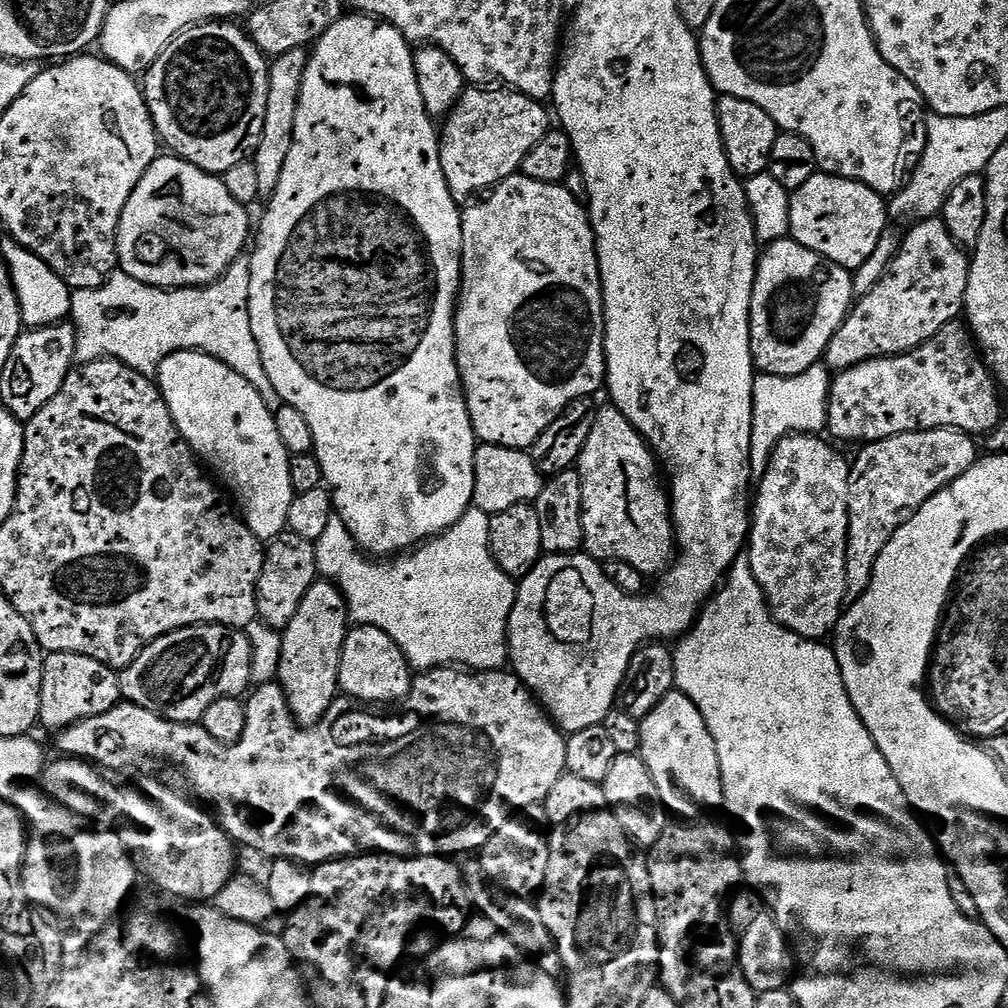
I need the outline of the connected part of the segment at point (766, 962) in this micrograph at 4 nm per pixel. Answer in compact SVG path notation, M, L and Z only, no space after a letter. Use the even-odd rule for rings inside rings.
M751 890L737 891L730 900L730 923L738 941L740 969L744 971L744 977L750 982L752 989L759 994L788 988L794 976L794 952L764 899Z

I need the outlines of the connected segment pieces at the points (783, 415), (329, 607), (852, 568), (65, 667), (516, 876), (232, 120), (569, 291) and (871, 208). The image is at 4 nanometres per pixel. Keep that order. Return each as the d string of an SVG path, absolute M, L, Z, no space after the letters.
M821 362L810 366L802 374L793 376L757 375L752 399L752 433L750 434L750 462L752 475L764 475L772 452L782 438L793 434L820 434L828 422L828 392L833 377L827 364Z
M317 579L306 590L306 598L298 606L298 614L294 614L290 626L282 629L284 641L278 683L286 694L292 717L302 726L317 724L338 699L342 646L349 631L348 603L340 589L330 580Z
M935 428L925 432L907 432L879 440L873 444L865 444L859 449L856 461L851 461L852 481L850 482L850 498L848 499L848 545L846 546L846 590L848 600L855 602L868 592L870 582L874 578L874 566L886 550L886 542L894 538L894 534L908 521L934 494L938 494L946 486L954 483L978 459L977 441L967 432L956 428Z
M49 652L44 657L42 694L40 695L39 723L51 730L68 728L80 720L106 714L121 703L120 677L117 669L106 666L94 658L69 652Z
M513 818L502 826L479 849L480 868L489 881L495 882L505 892L512 892L516 896L535 897L540 889L544 887L546 878L546 866L548 865L548 837L542 831L539 832L532 824L520 820L524 818Z
M209 22L198 24L195 28L187 28L182 34L175 36L158 54L158 58L148 67L148 71L143 73L142 87L144 90L144 101L148 103L148 109L152 115L152 121L156 127L156 135L162 141L169 153L175 154L180 159L198 166L203 172L213 174L223 174L230 170L230 166L238 166L238 162L249 159L255 153L258 142L262 138L262 126L266 122L266 98L268 97L268 70L270 67L269 57L260 52L258 46L251 39L248 32L243 27L239 28L236 22Z
M517 174L517 175L515 175L515 176L511 176L511 177L510 177L510 178L506 178L506 179L505 179L505 180L504 180L504 181L503 181L503 182L501 182L501 184L497 184L497 185L496 185L496 187L495 187L495 188L493 188L493 189L491 189L491 191L489 191L489 192L488 192L488 193L487 193L487 195L485 195L485 196L484 196L484 197L483 197L483 199L481 199L481 200L484 200L484 201L482 201L482 202L481 202L481 204L476 204L476 205L474 205L474 206L473 206L473 208L467 208L467 207L465 207L465 208L464 208L464 209L463 209L463 212L462 212L462 215L461 215L461 218L460 218L460 221L461 221L461 222L462 222L462 246L463 246L463 247L464 247L464 250L463 250L463 252L461 252L461 253L460 253L460 291L459 291L459 293L458 293L458 299L457 299L457 302L456 302L456 365L457 365L457 366L458 366L458 370L459 370L459 371L460 371L460 381L462 381L462 382L463 382L463 383L464 383L464 397L465 397L465 398L466 398L466 402L467 402L467 403L468 403L468 409L469 409L469 410L470 410L470 422L471 422L471 423L472 423L472 425L473 425L473 426L474 426L474 434L475 434L475 435L476 435L476 438L477 438L477 441L479 441L479 443L480 443L480 444L493 444L493 445L494 445L494 446L506 446L506 447L507 447L507 448L519 448L519 449L521 449L521 450L528 450L528 449L531 449L531 446L532 446L532 444L533 444L533 442L534 442L534 441L536 441L536 440L537 440L537 439L538 439L538 438L539 438L539 436L541 436L541 435L542 435L542 434L543 434L543 432L544 432L544 431L546 431L546 430L547 430L547 428L549 428L549 427L550 427L550 425L551 425L551 424L552 424L552 423L553 423L553 422L555 422L555 421L556 421L556 419L557 419L557 418L558 418L558 417L560 417L560 415L562 415L562 414L563 414L563 413L564 413L564 411L566 411L566 410L567 410L567 408L569 408L569 406L571 406L571 404L572 404L572 403L574 403L574 401L576 401L576 400L583 400L583 399L585 399L585 398L592 398L592 397L595 397L595 395L594 395L594 394L595 394L595 392L596 392L596 391L598 391L598 390L599 390L599 388L600 388L600 391L601 391L601 389L603 389L603 388L604 388L604 387L605 387L605 384L606 384L606 373L607 373L607 370L608 370L608 367L607 367L607 366L606 366L606 350L605 350L605 349L604 349L604 291L603 291L603 290L602 290L602 286L601 286L601 285L600 285L600 259L599 259L599 258L597 258L597 256L596 256L596 236L595 236L595 234L594 234L594 233L593 233L593 232L592 232L592 221L591 221L591 219L590 219L590 213L589 213L589 211L588 211L588 209L587 209L587 207L585 207L585 205L582 205L582 204L579 204L579 203L578 203L578 202L576 202L576 201L575 201L575 200L574 200L574 196L573 196L573 195L572 195L572 194L570 194L570 193L569 193L569 192L568 192L568 191L567 191L567 189L566 189L566 188L565 188L565 185L564 185L564 184L547 184L547 183L546 183L546 182L534 182L534 178L526 178L526 177L525 177L525 176L523 176L523 175L522 175L522 174Z
M817 171L806 186L791 193L791 198L788 227L791 239L849 270L861 268L866 258L874 254L878 238L884 236L890 224L888 205L880 193L865 184L841 176L828 176L822 171Z

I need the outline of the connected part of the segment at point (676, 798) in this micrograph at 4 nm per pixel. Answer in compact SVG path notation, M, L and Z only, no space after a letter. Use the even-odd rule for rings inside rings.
M673 690L640 721L642 742L638 753L644 761L664 807L676 818L696 818L703 808L720 808L724 803L722 770L714 738L694 702L686 694Z

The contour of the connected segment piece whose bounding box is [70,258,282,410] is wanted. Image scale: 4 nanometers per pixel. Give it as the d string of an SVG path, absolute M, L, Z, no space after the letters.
M241 258L229 266L224 276L202 288L155 288L117 270L102 286L75 289L70 320L76 325L76 360L81 365L95 360L121 360L135 372L152 378L159 373L162 362L170 358L170 354L205 352L207 356L218 358L218 362L230 366L234 374L242 374L242 378L246 378L246 382L250 382L250 386L254 386L254 390L262 394L266 406L275 410L281 407L282 401L266 374L266 366L262 366L262 354L254 338L252 315L248 309L251 273L251 259Z

